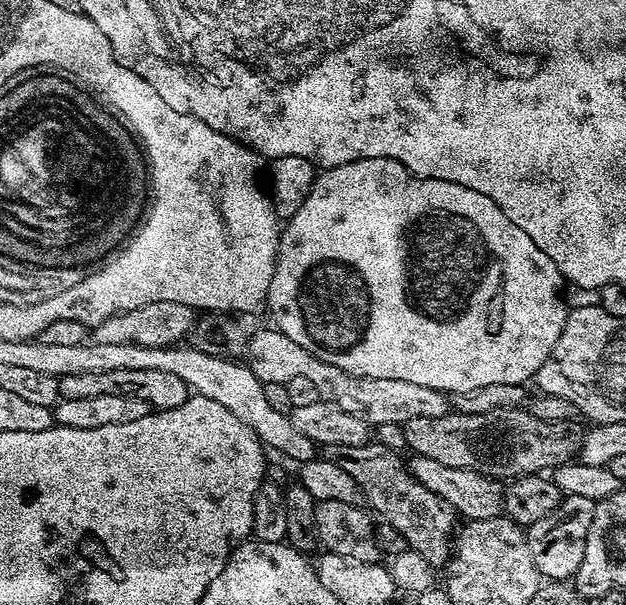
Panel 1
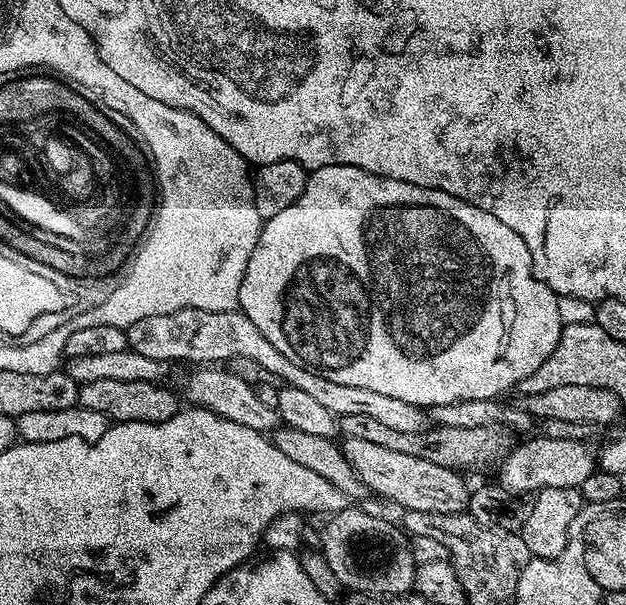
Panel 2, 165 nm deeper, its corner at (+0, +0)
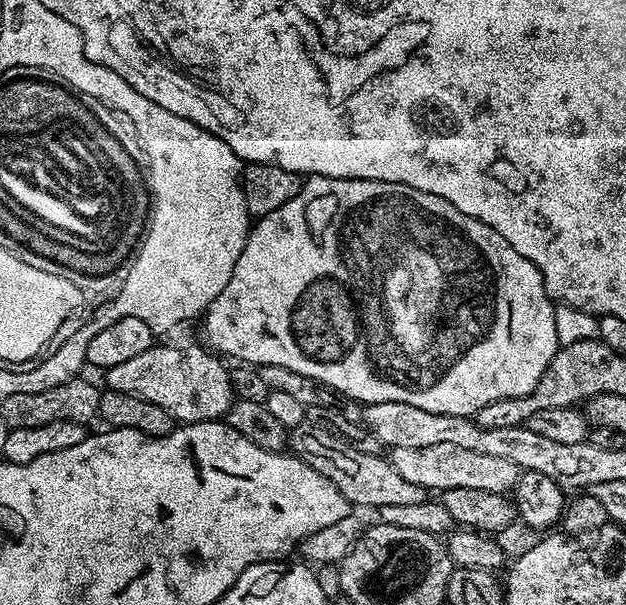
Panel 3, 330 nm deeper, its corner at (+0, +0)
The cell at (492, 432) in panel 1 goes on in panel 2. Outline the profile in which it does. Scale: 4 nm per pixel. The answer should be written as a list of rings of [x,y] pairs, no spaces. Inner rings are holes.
[[[350,414],[339,417],[340,431],[345,437],[357,436],[362,442],[375,442],[385,450],[398,450],[398,454],[410,454],[413,458],[426,458],[426,462],[438,462],[438,466],[465,470],[464,468],[495,469],[512,453],[513,433],[503,424],[486,426],[433,427],[431,430],[402,434],[402,430],[392,430],[383,422],[370,418],[367,414]]]

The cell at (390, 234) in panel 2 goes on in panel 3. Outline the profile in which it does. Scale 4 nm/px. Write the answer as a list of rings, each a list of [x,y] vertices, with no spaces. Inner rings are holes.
[[[309,176],[301,183],[300,193],[290,198],[286,206],[278,206],[274,214],[259,217],[251,225],[246,246],[242,254],[238,254],[234,274],[230,274],[230,282],[226,282],[226,290],[214,298],[202,317],[203,343],[221,357],[233,356],[236,362],[253,366],[273,364],[286,366],[286,370],[298,370],[298,374],[314,378],[317,384],[333,393],[341,392],[352,400],[360,400],[361,405],[406,402],[410,406],[430,410],[430,414],[472,418],[490,402],[525,396],[538,386],[538,380],[546,374],[546,366],[550,366],[558,347],[558,330],[554,330],[555,309],[556,304],[544,285],[544,275],[537,270],[534,262],[522,258],[522,254],[518,254],[518,250],[514,250],[502,234],[462,214],[462,210],[454,210],[454,206],[442,197],[394,182]]]

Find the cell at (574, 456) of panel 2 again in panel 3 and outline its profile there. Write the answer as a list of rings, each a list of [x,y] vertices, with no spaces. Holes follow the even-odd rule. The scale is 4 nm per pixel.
[[[446,442],[438,446],[421,448],[393,448],[390,459],[394,470],[398,470],[398,474],[402,474],[406,482],[414,482],[414,486],[422,486],[426,490],[437,488],[436,492],[440,494],[452,487],[508,494],[515,489],[522,471],[517,464],[507,458],[477,454],[475,450],[466,450],[462,446],[449,446]]]

